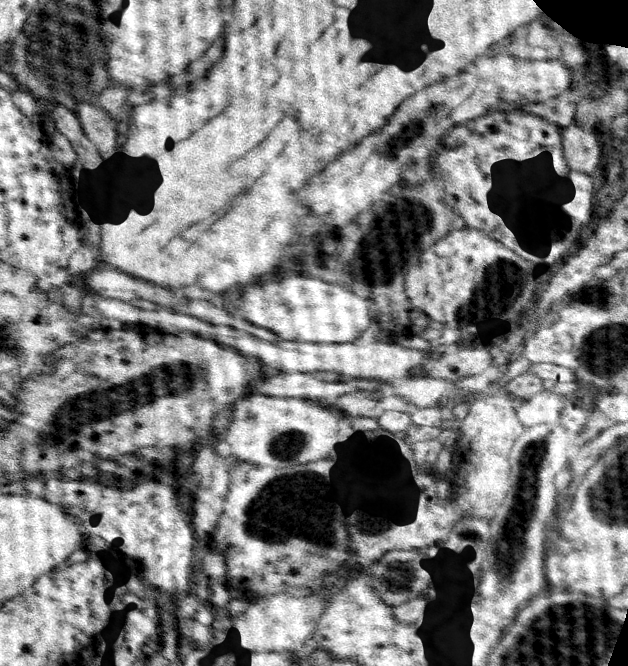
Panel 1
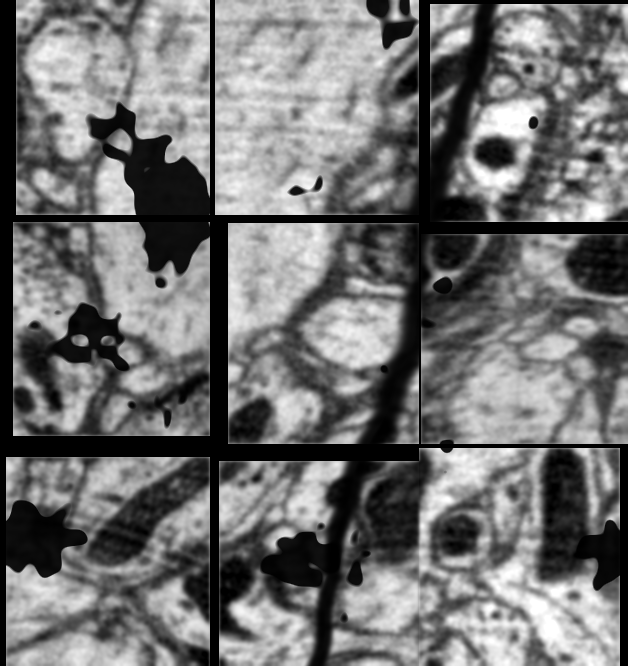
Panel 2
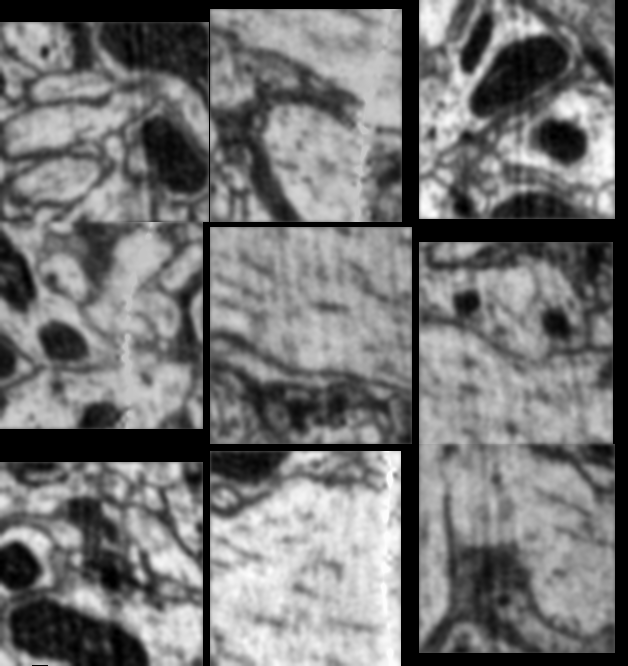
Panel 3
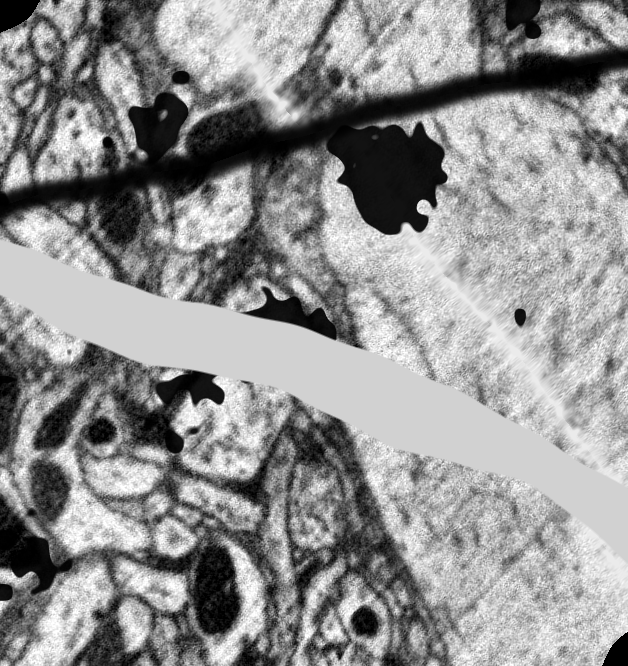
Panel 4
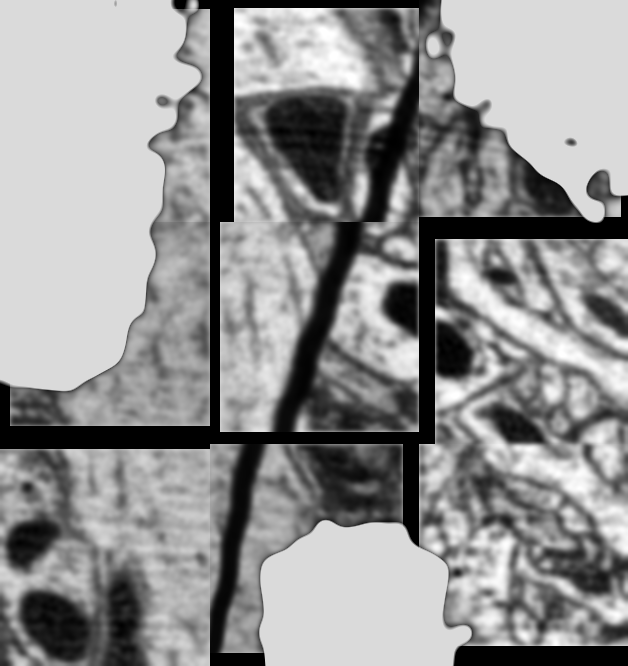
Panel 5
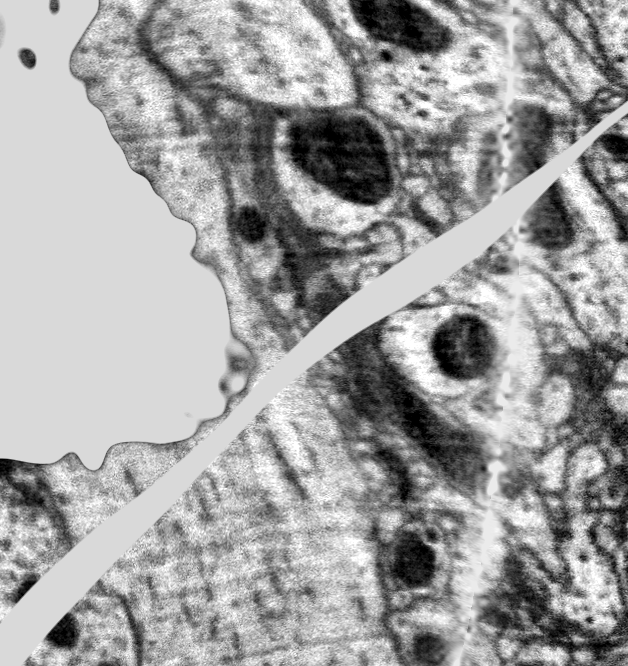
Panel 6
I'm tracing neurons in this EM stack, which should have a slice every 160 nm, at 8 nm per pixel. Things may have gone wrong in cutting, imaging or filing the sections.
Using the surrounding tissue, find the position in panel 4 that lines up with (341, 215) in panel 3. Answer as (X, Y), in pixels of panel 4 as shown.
(233, 444)

